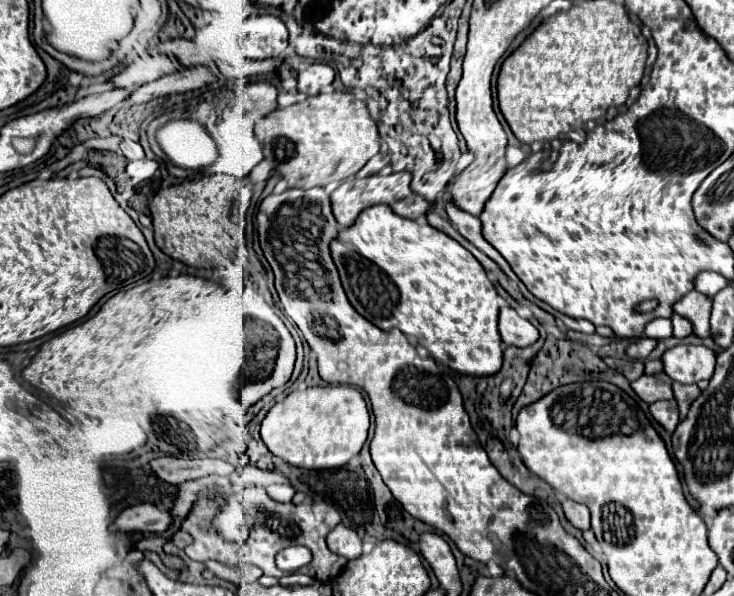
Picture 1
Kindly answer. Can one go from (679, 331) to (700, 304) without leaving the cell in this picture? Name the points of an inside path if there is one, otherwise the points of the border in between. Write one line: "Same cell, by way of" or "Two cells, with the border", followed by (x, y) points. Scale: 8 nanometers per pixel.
Two cells, with the border (675, 314), (678, 314), (679, 316), (686, 318), (691, 323), (693, 334)

